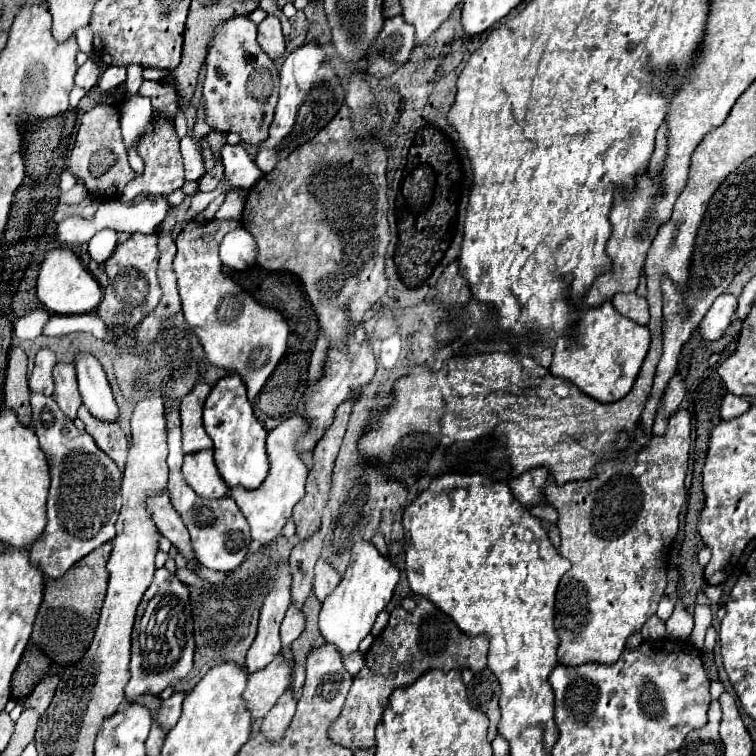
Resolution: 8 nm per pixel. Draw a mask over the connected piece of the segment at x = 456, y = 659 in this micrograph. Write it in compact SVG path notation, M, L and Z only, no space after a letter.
M421 598L415 610L411 612L407 612L403 606L397 606L391 612L387 628L375 638L373 648L365 654L365 666L353 676L353 684L347 694L345 706L339 718L329 726L331 742L350 750L374 748L377 744L375 726L381 720L393 690L411 686L421 674L425 674L431 668L439 668L443 672L449 672L453 668L471 668L471 672L477 674L487 664L487 646L489 640L485 636L465 636L455 626L455 622L427 598Z

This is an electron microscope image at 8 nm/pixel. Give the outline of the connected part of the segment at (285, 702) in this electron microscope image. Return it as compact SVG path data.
M291 686L287 688L287 692L277 700L277 704L269 710L269 714L263 718L261 724L261 732L271 738L273 742L279 742L283 738L283 732L287 730L287 724L291 722L293 714L295 714L295 696L291 692Z

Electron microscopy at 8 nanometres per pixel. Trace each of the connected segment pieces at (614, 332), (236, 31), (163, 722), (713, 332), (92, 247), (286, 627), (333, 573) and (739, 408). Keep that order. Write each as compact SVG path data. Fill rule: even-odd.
M611 302L599 308L583 310L575 316L575 326L569 336L559 336L553 348L551 374L569 380L583 394L601 404L621 400L633 388L639 368L649 350L649 330L625 316L621 316Z
M249 16L229 18L215 28L205 58L203 96L207 102L207 122L217 132L237 132L247 144L261 144L269 134L273 122L279 70L271 58L257 44L257 24Z
M175 692L169 700L161 702L161 708L159 708L159 714L155 714L155 720L157 720L157 724L165 732L169 732L177 724L179 716L181 716L181 702L183 702L183 698L185 698L185 694Z
M721 294L713 302L705 318L701 320L701 326L699 326L701 336L705 340L719 340L727 330L727 326L731 324L731 316L735 314L735 308L737 308L737 298L733 294Z
M101 230L89 242L89 254L99 266L105 266L107 258L111 258L115 248L117 248L117 232L111 230Z
M291 604L285 618L283 618L283 624L280 626L282 646L290 646L293 640L303 632L303 628L305 628L303 610L299 610L295 604Z
M321 558L315 566L315 584L313 584L313 592L317 594L317 598L323 602L339 582L341 574L327 560Z
M727 392L723 396L723 402L721 402L721 418L723 420L731 420L731 418L737 418L741 416L743 412L747 412L751 404L747 400L743 400L741 396L735 396L731 392Z

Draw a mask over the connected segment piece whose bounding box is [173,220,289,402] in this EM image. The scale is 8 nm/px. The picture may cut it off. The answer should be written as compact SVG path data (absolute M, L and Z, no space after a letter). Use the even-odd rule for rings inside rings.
M209 220L205 226L189 222L177 234L177 256L173 262L183 314L191 330L199 336L207 360L227 372L247 376L247 396L253 402L285 354L289 326L277 308L259 304L253 296L245 294L229 276L223 276L219 266L219 242L231 228L239 228L239 220Z

